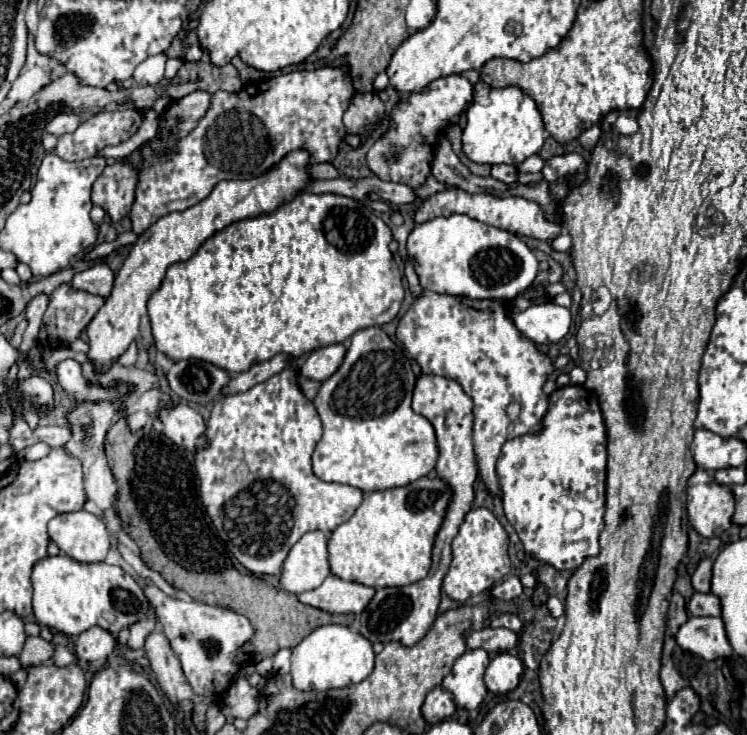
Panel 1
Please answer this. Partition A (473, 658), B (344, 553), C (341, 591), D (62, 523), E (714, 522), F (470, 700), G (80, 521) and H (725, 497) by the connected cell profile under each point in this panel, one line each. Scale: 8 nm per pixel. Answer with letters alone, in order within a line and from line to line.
A F
B
C
D G
E H

